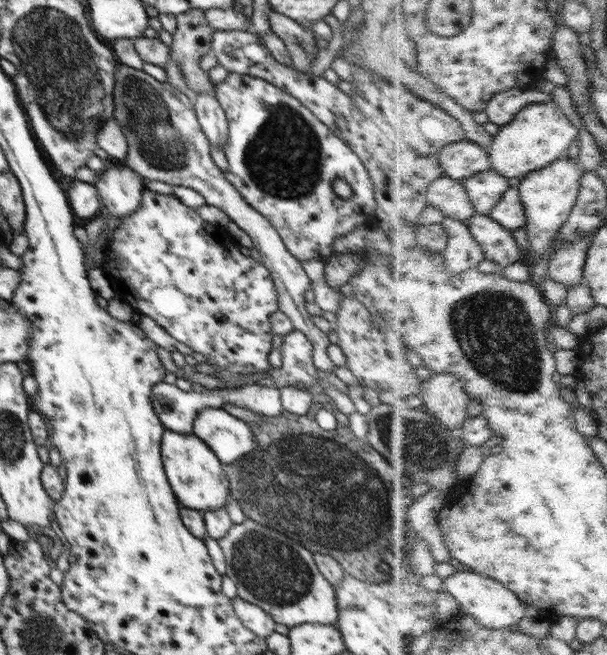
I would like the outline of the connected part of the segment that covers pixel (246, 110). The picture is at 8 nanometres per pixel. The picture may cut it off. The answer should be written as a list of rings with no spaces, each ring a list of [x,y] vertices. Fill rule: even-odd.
[[[230,73],[228,77],[226,77],[226,80],[221,83],[215,83],[215,96],[218,101],[220,101],[229,124],[228,137],[226,137],[224,148],[222,148],[225,152],[226,160],[228,160],[228,169],[223,172],[224,178],[232,183],[232,186],[240,192],[242,199],[253,210],[258,211],[272,223],[272,226],[278,231],[282,242],[284,242],[288,252],[290,252],[292,256],[295,256],[301,261],[318,260],[322,258],[322,256],[331,260],[334,252],[330,248],[334,238],[346,236],[346,234],[350,234],[354,228],[370,225],[372,217],[377,210],[377,203],[375,202],[374,186],[369,171],[365,168],[360,157],[355,152],[352,152],[352,149],[349,146],[346,146],[346,143],[343,140],[340,140],[326,124],[320,122],[308,107],[304,106],[298,99],[294,98],[294,96],[274,86],[272,83],[246,74]],[[335,178],[342,178],[351,186],[352,196],[350,196],[348,200],[339,198],[334,192],[332,184]]]

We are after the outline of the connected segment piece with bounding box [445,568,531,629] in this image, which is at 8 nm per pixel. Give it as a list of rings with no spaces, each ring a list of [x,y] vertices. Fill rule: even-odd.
[[[458,570],[453,575],[445,578],[447,592],[453,595],[461,605],[462,614],[474,615],[482,625],[493,629],[508,629],[522,622],[524,616],[531,615],[531,611],[522,602],[519,594],[503,582],[492,578],[490,575],[469,570]]]

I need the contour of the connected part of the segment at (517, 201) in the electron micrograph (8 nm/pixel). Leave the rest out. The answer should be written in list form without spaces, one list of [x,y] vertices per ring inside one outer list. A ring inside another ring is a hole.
[[[511,187],[493,211],[492,217],[510,230],[528,226],[527,207],[523,202],[521,187]]]

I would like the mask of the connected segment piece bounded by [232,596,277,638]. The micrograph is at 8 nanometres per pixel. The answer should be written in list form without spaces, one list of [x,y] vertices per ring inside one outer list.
[[[238,596],[232,599],[232,604],[240,621],[256,635],[266,638],[275,631],[276,621],[262,608]]]

